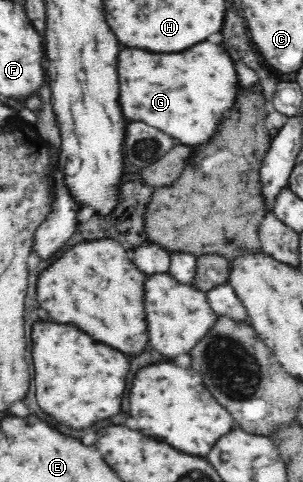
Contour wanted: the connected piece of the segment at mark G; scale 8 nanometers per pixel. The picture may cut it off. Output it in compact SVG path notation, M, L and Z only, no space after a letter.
M200 42L182 54L152 54L126 48L118 58L124 116L162 130L186 146L208 144L238 98L238 72L218 44Z

